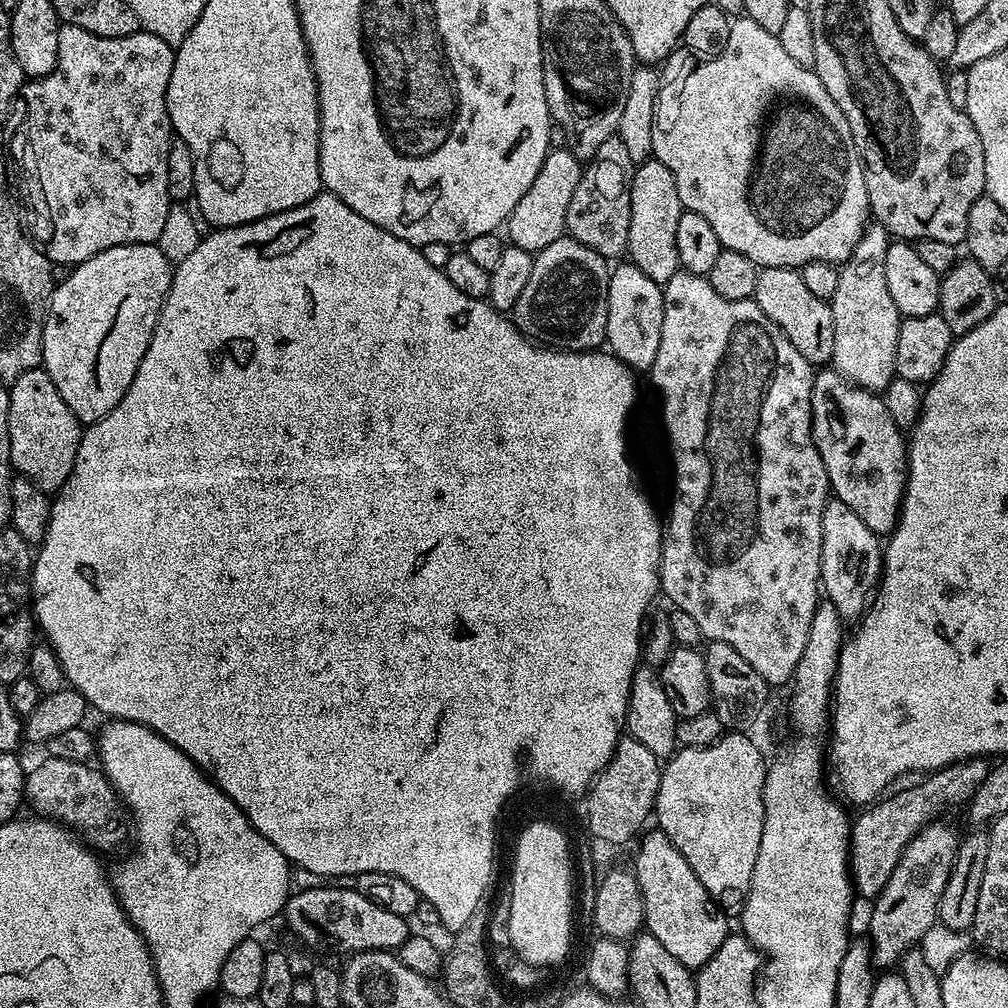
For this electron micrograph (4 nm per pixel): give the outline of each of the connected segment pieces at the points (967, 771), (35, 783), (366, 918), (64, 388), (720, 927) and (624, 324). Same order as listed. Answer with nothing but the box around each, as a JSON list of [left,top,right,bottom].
[[848,758,990,902],[25,756,130,852],[282,886,410,953],[44,243,174,425],[634,830,730,970],[606,263,664,370]]

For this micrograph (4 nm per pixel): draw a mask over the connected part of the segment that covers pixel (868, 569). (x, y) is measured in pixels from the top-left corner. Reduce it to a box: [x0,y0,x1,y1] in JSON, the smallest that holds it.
[820,499,883,622]

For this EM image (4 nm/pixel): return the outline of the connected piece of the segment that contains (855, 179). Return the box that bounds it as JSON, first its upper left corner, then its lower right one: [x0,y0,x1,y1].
[651,15,870,268]

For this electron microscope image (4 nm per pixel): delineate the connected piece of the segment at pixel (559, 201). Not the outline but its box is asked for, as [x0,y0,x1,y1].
[506,147,582,254]

